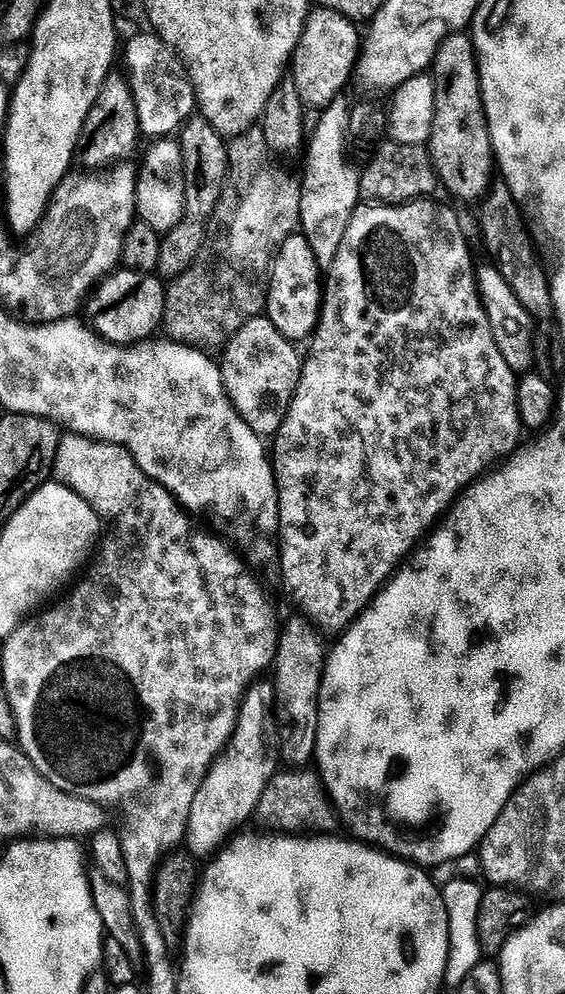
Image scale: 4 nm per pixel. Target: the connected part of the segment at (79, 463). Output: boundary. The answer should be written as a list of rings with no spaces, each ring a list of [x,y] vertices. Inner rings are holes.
[[[68,434],[61,439],[54,476],[59,483],[78,493],[101,518],[121,516],[142,488],[142,473],[132,455],[122,446],[94,440],[91,436]]]

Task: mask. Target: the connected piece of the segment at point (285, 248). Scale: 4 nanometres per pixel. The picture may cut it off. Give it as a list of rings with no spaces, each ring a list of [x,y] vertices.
[[[294,234],[286,238],[285,244],[280,247],[272,263],[266,315],[270,322],[274,322],[274,326],[278,326],[278,330],[287,340],[307,341],[320,323],[322,278],[319,270],[310,244],[303,234]]]

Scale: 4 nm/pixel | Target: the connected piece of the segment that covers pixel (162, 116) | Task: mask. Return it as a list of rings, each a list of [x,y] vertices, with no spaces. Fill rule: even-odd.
[[[145,30],[141,36],[136,36],[128,44],[128,49],[123,49],[122,64],[128,67],[126,79],[132,89],[133,100],[136,103],[137,118],[141,133],[148,138],[168,138],[179,133],[180,129],[192,119],[198,108],[196,99],[196,87],[192,85],[192,79],[188,76],[188,69],[184,67],[184,61],[179,54],[167,44],[161,36],[157,36],[151,30]]]

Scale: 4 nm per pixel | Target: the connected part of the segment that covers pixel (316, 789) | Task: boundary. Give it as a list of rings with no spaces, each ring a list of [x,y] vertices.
[[[280,770],[276,777],[266,786],[266,790],[260,799],[258,809],[259,819],[264,819],[269,824],[269,829],[279,830],[284,834],[332,834],[337,831],[336,827],[341,827],[342,821],[336,811],[335,804],[328,796],[328,789],[325,788],[323,780],[312,770]]]

